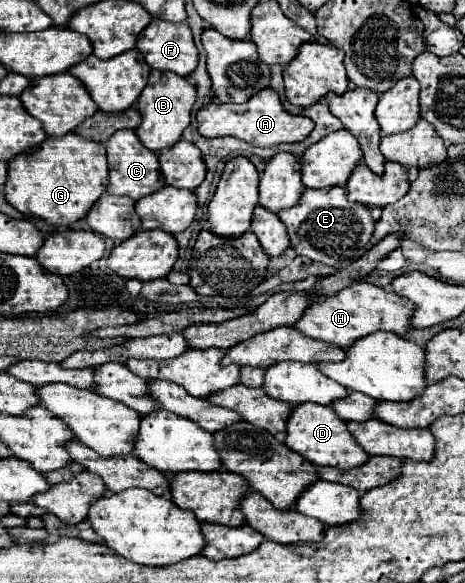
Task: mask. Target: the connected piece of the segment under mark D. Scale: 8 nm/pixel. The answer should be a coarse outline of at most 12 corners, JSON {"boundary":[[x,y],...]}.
{"boundary":[[302,403],[286,445],[314,465],[352,469],[370,455],[330,407]]}

